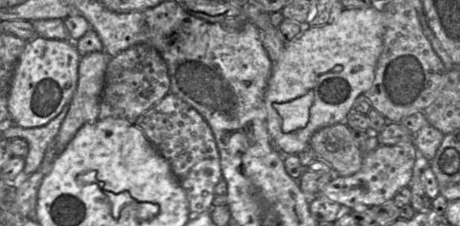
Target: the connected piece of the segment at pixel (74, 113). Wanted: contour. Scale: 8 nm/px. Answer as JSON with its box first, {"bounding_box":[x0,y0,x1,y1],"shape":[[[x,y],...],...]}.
{"bounding_box":[54,51,109,157],"shape":[[[105,51],[91,52],[81,57],[77,87],[54,140],[56,157],[64,151],[82,126],[99,120],[99,106],[109,60]]]}

